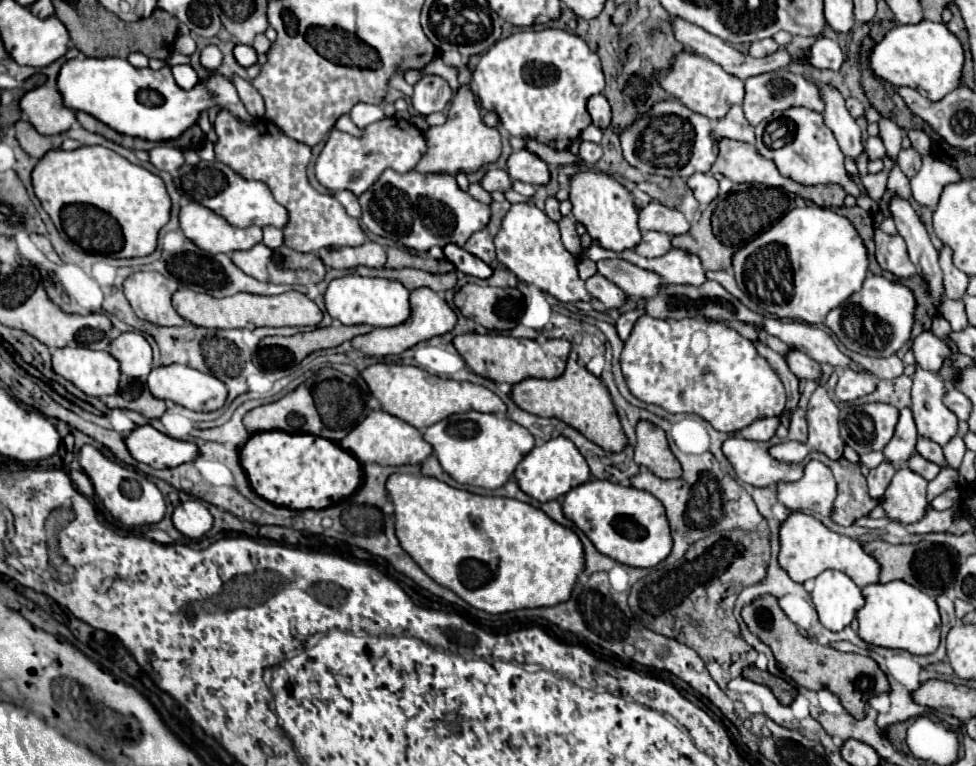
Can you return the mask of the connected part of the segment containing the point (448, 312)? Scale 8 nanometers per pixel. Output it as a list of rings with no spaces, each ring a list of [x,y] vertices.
[[[414,289],[410,293],[410,317],[396,325],[396,327],[388,327],[388,329],[372,329],[366,335],[354,337],[352,339],[352,347],[360,349],[364,355],[370,357],[384,357],[384,355],[398,355],[410,347],[414,347],[420,341],[428,341],[436,335],[444,335],[448,331],[452,331],[456,325],[456,313],[448,307],[448,303],[434,293],[432,289]]]

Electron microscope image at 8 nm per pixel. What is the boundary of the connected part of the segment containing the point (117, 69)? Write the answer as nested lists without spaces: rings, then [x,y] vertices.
[[[76,57],[68,59],[60,67],[56,87],[68,109],[84,111],[122,135],[140,137],[148,141],[168,141],[180,137],[188,127],[198,121],[200,111],[206,111],[212,105],[228,109],[240,121],[254,121],[254,117],[244,109],[232,81],[218,73],[212,75],[208,81],[198,83],[194,89],[184,91],[176,85],[168,65],[158,71],[152,71],[148,67],[136,69],[120,57]]]

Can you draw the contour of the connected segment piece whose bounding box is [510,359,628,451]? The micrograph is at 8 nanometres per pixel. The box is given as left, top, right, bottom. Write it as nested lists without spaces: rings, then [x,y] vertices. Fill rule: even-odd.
[[[568,359],[566,369],[556,379],[526,379],[512,385],[512,401],[538,417],[556,417],[566,425],[578,429],[586,439],[600,445],[606,451],[622,451],[626,447],[626,435],[620,425],[620,419],[614,411],[610,393],[606,385],[594,377],[586,367],[578,365],[576,359]]]

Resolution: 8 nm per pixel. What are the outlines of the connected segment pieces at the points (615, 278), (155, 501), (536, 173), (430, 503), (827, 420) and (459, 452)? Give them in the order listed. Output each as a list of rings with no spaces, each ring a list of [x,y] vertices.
[[[620,257],[598,261],[598,273],[622,287],[628,297],[654,297],[660,283],[664,283],[656,273],[640,269]]]
[[[84,445],[80,449],[80,465],[86,471],[86,475],[90,477],[98,499],[104,503],[110,515],[118,519],[120,523],[128,527],[140,527],[140,525],[152,525],[164,519],[164,513],[166,513],[164,495],[158,491],[158,487],[152,481],[148,481],[134,467],[108,459],[106,455],[102,455],[100,449],[92,445]]]
[[[528,149],[514,151],[508,157],[508,175],[510,179],[518,179],[532,185],[546,185],[550,181],[548,165]]]
[[[392,473],[386,481],[386,491],[394,505],[394,529],[402,549],[422,565],[426,575],[454,591],[474,609],[506,613],[526,607],[558,605],[570,597],[578,573],[584,571],[584,549],[578,535],[528,503],[474,495],[432,477],[412,477],[404,473]]]
[[[818,385],[808,403],[808,451],[820,451],[830,459],[840,459],[844,441],[838,431],[838,407]]]
[[[476,411],[456,413],[426,427],[424,439],[432,445],[442,469],[454,481],[484,489],[502,487],[512,477],[516,465],[534,447],[534,437],[530,437],[530,431],[510,421],[506,415],[476,413]]]

